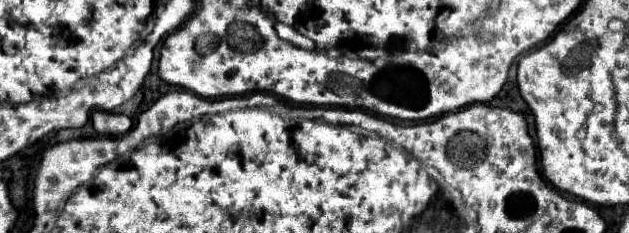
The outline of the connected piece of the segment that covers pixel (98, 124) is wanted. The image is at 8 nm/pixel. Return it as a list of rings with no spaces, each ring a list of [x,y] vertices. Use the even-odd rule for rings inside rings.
[[[95,111],[91,117],[91,123],[95,131],[101,135],[123,135],[131,127],[131,119],[127,115],[105,113],[105,111]]]

